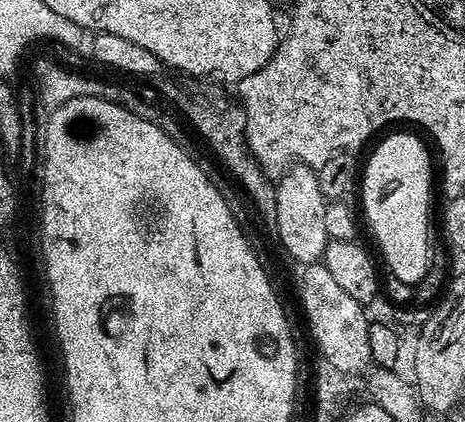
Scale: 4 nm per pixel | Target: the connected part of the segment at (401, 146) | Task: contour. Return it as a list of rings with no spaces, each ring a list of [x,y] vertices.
[[[390,134],[364,162],[360,194],[366,222],[378,241],[378,250],[398,282],[417,287],[428,272],[430,255],[430,154],[414,134]]]

